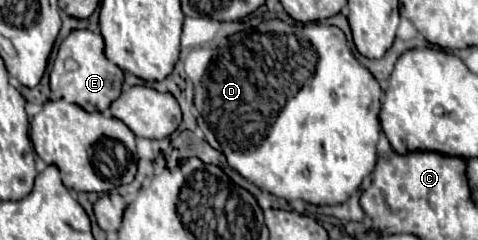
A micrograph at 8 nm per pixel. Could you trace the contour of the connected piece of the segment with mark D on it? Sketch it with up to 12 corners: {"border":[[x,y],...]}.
{"border":[[332,25],[230,31],[196,121],[286,201],[376,167],[382,89]]}

